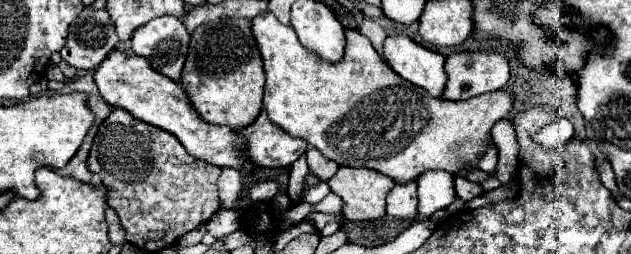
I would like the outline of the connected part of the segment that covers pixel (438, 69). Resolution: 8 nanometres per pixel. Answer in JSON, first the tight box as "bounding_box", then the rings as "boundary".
{"bounding_box":[390,40,448,96],"boundary":[[[412,40],[412,64],[390,64],[404,80],[428,90],[432,96],[442,96],[448,74],[444,72],[444,56],[432,52]]]}

